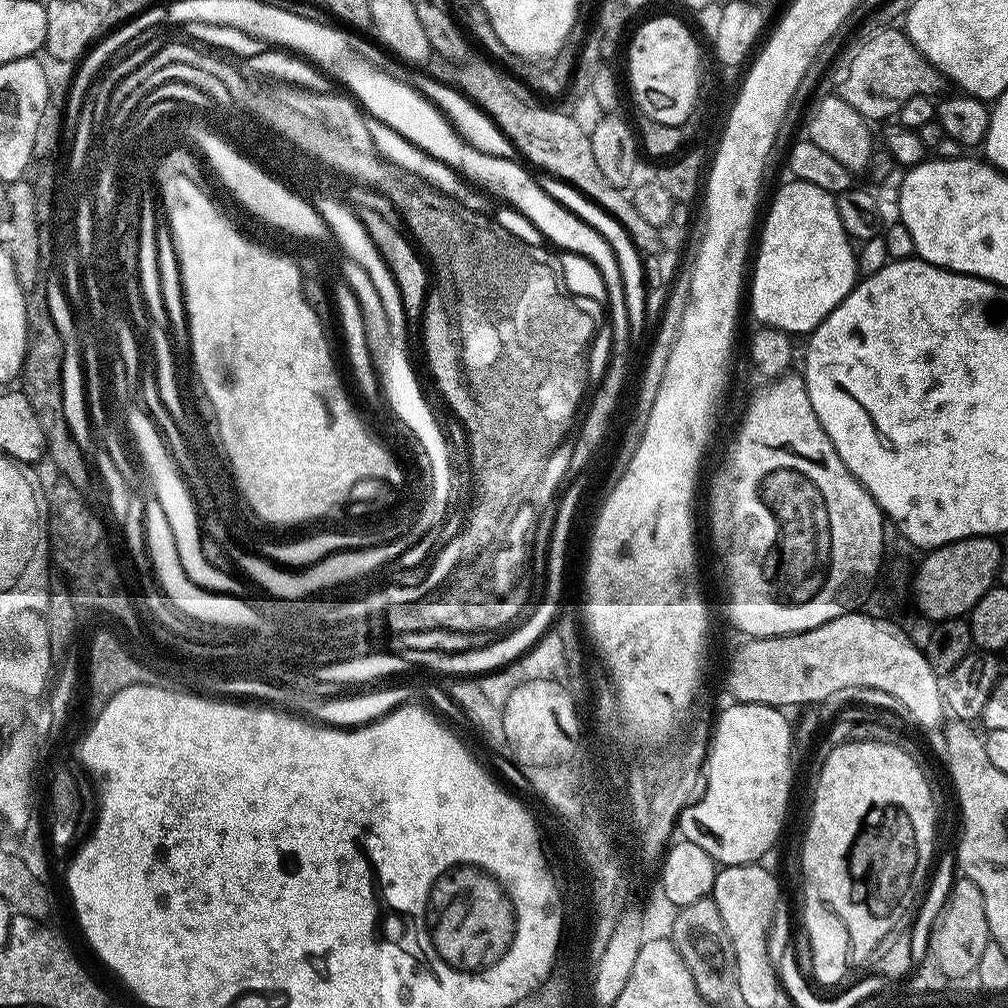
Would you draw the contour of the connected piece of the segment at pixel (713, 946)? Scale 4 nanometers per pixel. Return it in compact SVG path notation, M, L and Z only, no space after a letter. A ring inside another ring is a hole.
M705 898L683 905L677 912L680 913L672 920L670 939L678 954L682 954L682 962L686 962L694 984L711 1005L724 1004L727 1000L735 1001L738 993L734 946L726 934L722 914L718 914L718 906L711 898Z

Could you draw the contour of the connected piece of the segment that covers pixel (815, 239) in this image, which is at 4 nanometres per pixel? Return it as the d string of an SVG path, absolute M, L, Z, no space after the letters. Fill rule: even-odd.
M795 178L789 179L789 184L784 184L776 192L776 197L772 200L772 209L768 212L768 217L764 220L764 233L760 236L760 249L755 249L756 269L750 272L750 288L752 284L752 312L760 319L759 323L772 328L781 328L789 334L797 334L796 332L811 333L812 329L818 327L827 316L836 309L844 299L851 294L852 289L858 283L858 256L852 247L853 241L847 232L844 231L842 222L838 218L838 210L836 209L836 196L833 193L822 190L818 186L814 186L805 180Z

